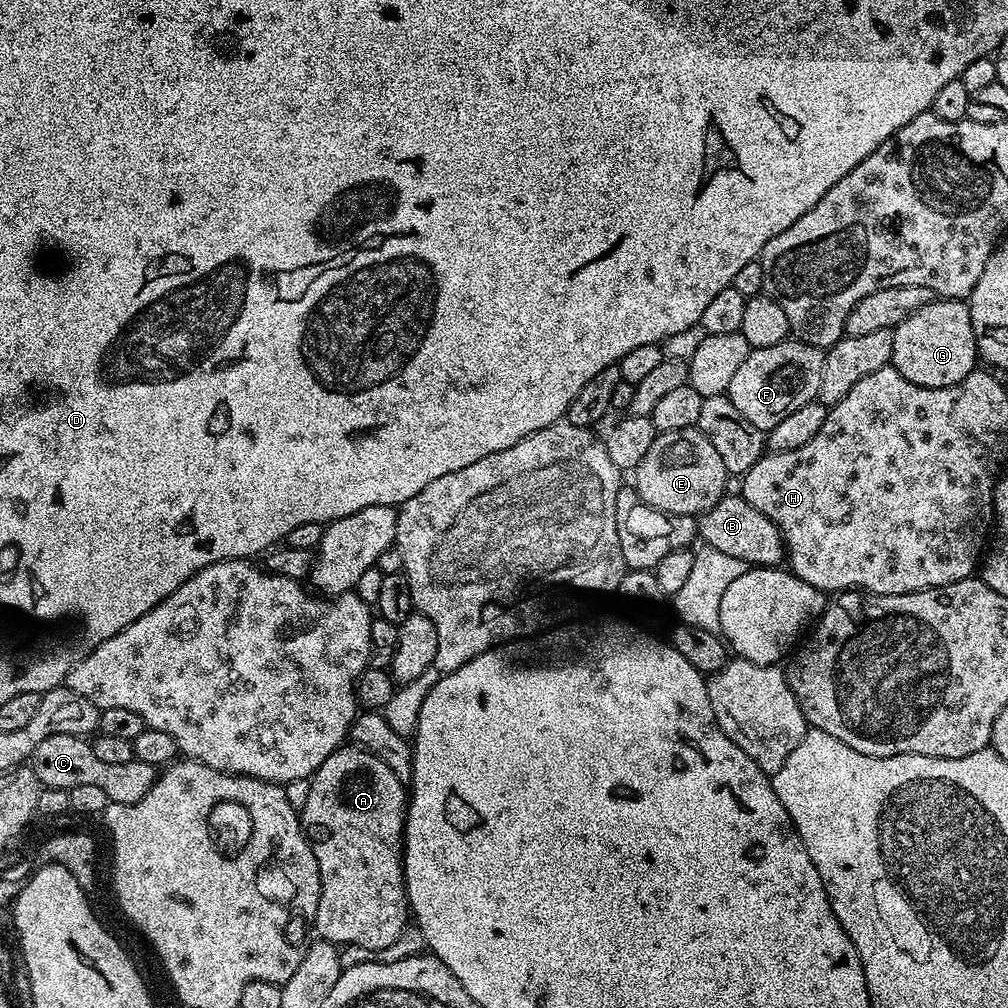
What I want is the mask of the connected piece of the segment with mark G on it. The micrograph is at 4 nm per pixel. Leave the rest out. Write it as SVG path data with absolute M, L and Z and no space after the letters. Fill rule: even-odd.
M934 298L922 310L914 310L906 322L902 322L892 329L894 334L894 354L891 367L902 374L910 382L927 388L945 388L962 382L978 364L976 351L976 339L974 338L974 326L970 322L970 310L964 300L950 300L947 298Z

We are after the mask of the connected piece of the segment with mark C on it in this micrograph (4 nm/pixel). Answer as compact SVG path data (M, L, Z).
M54 734L46 738L46 742L38 742L34 750L30 767L38 774L41 785L45 788L63 788L74 786L98 786L113 804L133 804L154 786L158 769L146 762L138 762L133 758L130 762L107 763L94 755L91 743L85 737L70 734Z

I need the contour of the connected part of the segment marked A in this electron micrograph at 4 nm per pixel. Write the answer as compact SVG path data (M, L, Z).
M341 746L312 773L308 785L310 794L306 794L306 806L299 813L320 871L315 935L337 946L353 944L366 946L366 950L382 950L410 924L408 895L404 889L406 784L374 753L359 746Z

